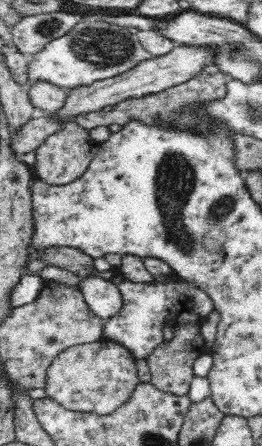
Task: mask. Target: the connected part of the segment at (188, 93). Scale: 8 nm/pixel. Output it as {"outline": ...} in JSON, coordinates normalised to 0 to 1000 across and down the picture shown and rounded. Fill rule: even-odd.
{"outline":[[[821,143],[775,148],[760,164],[748,164],[721,182],[668,191],[615,209],[576,209],[538,220],[485,222],[439,238],[420,253],[401,249],[355,249],[317,253],[286,262],[282,271],[324,289],[363,289],[378,283],[416,283],[431,276],[485,280],[500,271],[538,271],[576,285],[618,285],[618,289],[656,289],[660,294],[710,294],[737,303],[798,303],[836,285],[836,269],[805,265],[786,249],[817,229],[851,224],[866,213],[866,186],[874,173],[863,170]]]}

